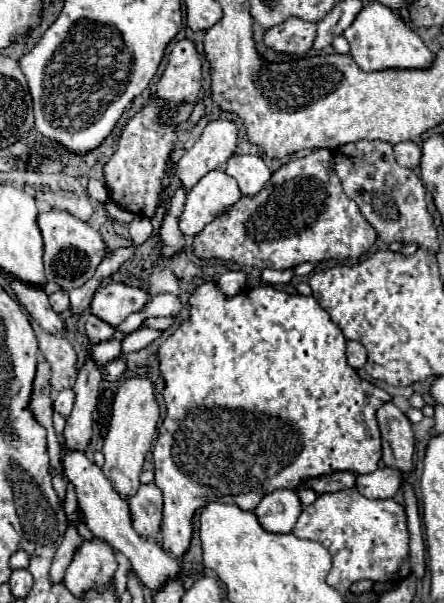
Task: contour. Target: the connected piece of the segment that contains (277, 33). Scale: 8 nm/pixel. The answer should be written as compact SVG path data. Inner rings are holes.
M290 17L280 25L266 29L264 43L280 53L304 55L312 49L316 39L316 23L304 21L300 17Z

